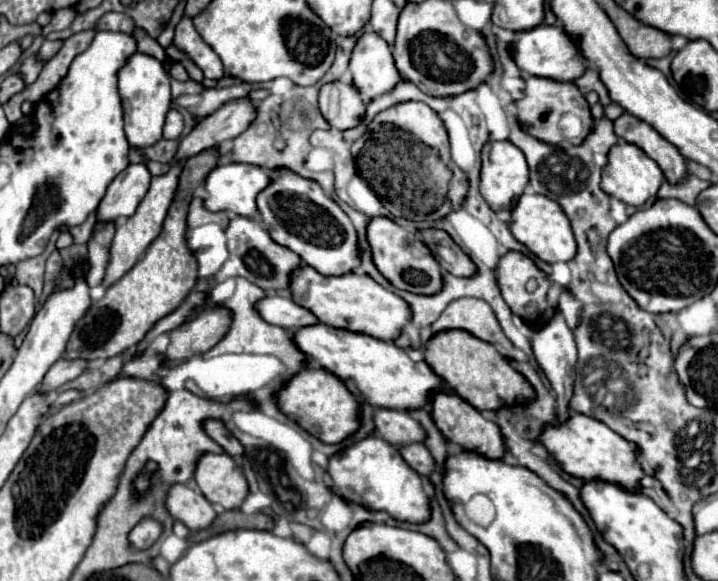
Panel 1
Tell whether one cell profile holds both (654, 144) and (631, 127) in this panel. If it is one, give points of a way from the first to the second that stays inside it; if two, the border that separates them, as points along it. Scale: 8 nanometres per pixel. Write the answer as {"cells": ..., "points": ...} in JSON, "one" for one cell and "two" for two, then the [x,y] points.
{"cells":"one","points":[[645,134]]}

